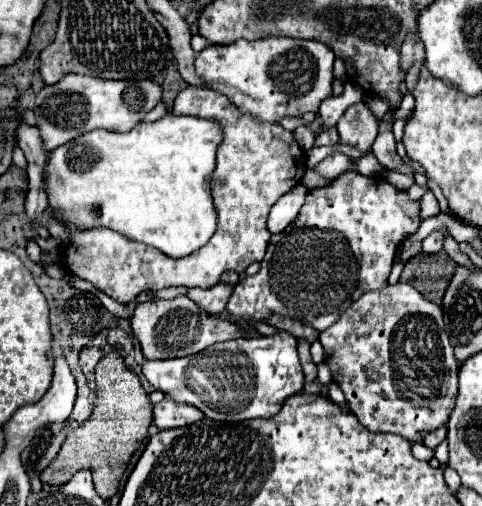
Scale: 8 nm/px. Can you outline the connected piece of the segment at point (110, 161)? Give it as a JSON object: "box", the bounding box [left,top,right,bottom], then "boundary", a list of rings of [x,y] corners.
{"box":[46,112,222,258],"boundary":[[[166,112],[166,116],[152,124],[140,122],[126,134],[102,128],[92,130],[52,152],[46,166],[46,194],[50,208],[62,220],[78,228],[108,226],[130,240],[162,250],[170,258],[184,258],[202,248],[216,232],[216,210],[210,194],[210,178],[216,168],[216,148],[220,146],[220,140],[222,132],[216,120],[176,116],[172,112]]]}

